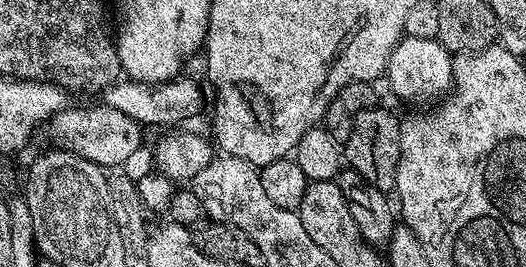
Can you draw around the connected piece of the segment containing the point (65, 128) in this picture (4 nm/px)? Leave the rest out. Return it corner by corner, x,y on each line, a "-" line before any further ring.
101,103
99,107
66,106
48,122
48,129
64,150
78,154
104,169
120,168
135,150
142,146
140,122
131,120
121,111

